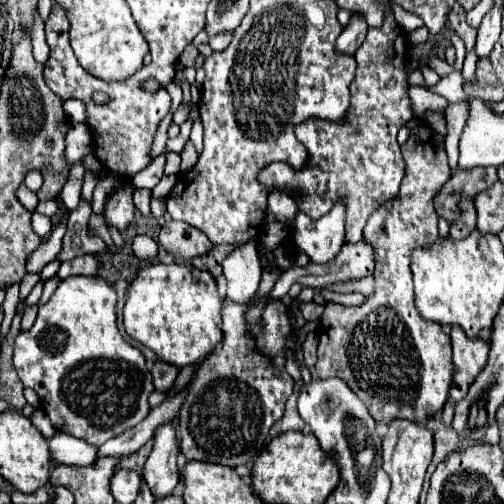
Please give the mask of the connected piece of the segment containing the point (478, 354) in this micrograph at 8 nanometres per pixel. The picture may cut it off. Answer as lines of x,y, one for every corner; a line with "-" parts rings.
452,327
450,331
452,337
452,363
454,363
454,375
452,375
452,389
450,389
450,399
454,403
462,401
466,397
466,391
478,371
488,361
488,351
490,343
476,337
470,339
466,333
462,333
462,327

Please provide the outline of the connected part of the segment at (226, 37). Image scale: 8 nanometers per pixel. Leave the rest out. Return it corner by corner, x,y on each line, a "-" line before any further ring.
220,33
220,35
214,35
208,39
208,45
214,49
214,51
224,51
232,41
232,33

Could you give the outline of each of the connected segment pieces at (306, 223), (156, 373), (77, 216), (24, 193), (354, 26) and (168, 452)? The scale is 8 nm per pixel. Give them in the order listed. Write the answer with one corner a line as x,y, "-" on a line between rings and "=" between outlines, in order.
342,199
334,203
330,213
312,221
308,215
298,213
294,221
294,243
314,263
328,263
344,245
346,205
=
156,361
154,367
152,367
152,377
154,377
154,387
158,391
168,391
172,389
174,381
176,381
176,375
178,375
178,367
170,365
170,363
164,363
164,361
=
80,199
80,205
68,217
68,229
62,241
62,251
56,255
58,261
70,261
74,257
86,253
100,253
104,251
104,241
100,237
88,235
88,219
92,215
92,207
88,201
=
20,185
20,187
18,187
16,197
18,197
18,201
20,201
20,203
30,211
30,213
34,213
34,211
36,211
38,197
36,197
36,193
34,193
34,191
30,191
26,185
=
358,13
352,15
350,23
344,27
342,35
340,35
338,41
336,41
338,51
342,51
342,53
346,53
346,55
354,55
354,51
362,45
366,33
368,33
366,19
364,19
362,15
358,15
=
168,423
166,427
158,427
158,431
154,433
154,449
144,465
144,479
148,487
152,487
152,495
156,499
172,495
174,487
180,481
176,455
178,455
178,443
174,425

